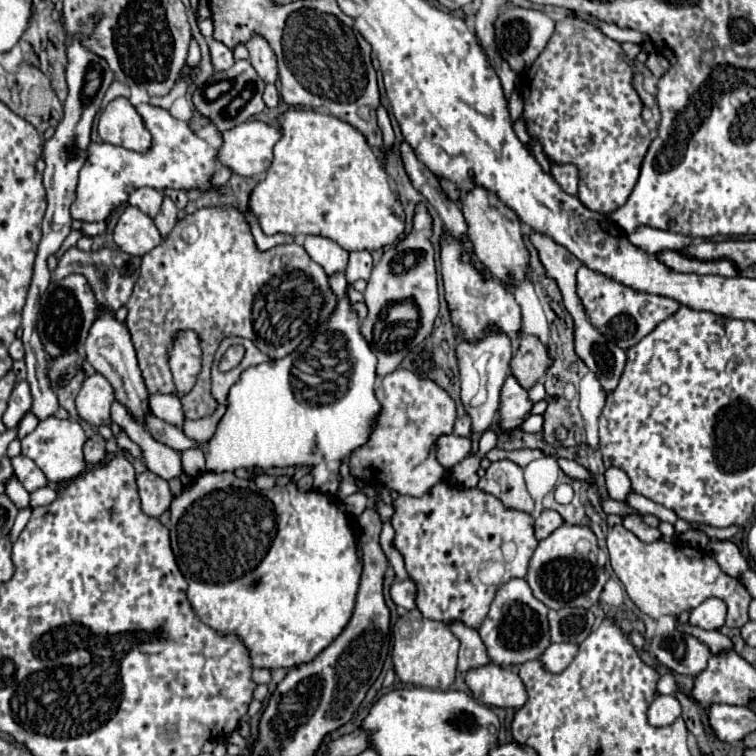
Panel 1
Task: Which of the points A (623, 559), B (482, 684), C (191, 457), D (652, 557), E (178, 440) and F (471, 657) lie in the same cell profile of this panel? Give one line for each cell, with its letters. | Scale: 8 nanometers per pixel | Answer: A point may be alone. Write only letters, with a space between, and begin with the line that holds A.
A D
B
C
E
F

